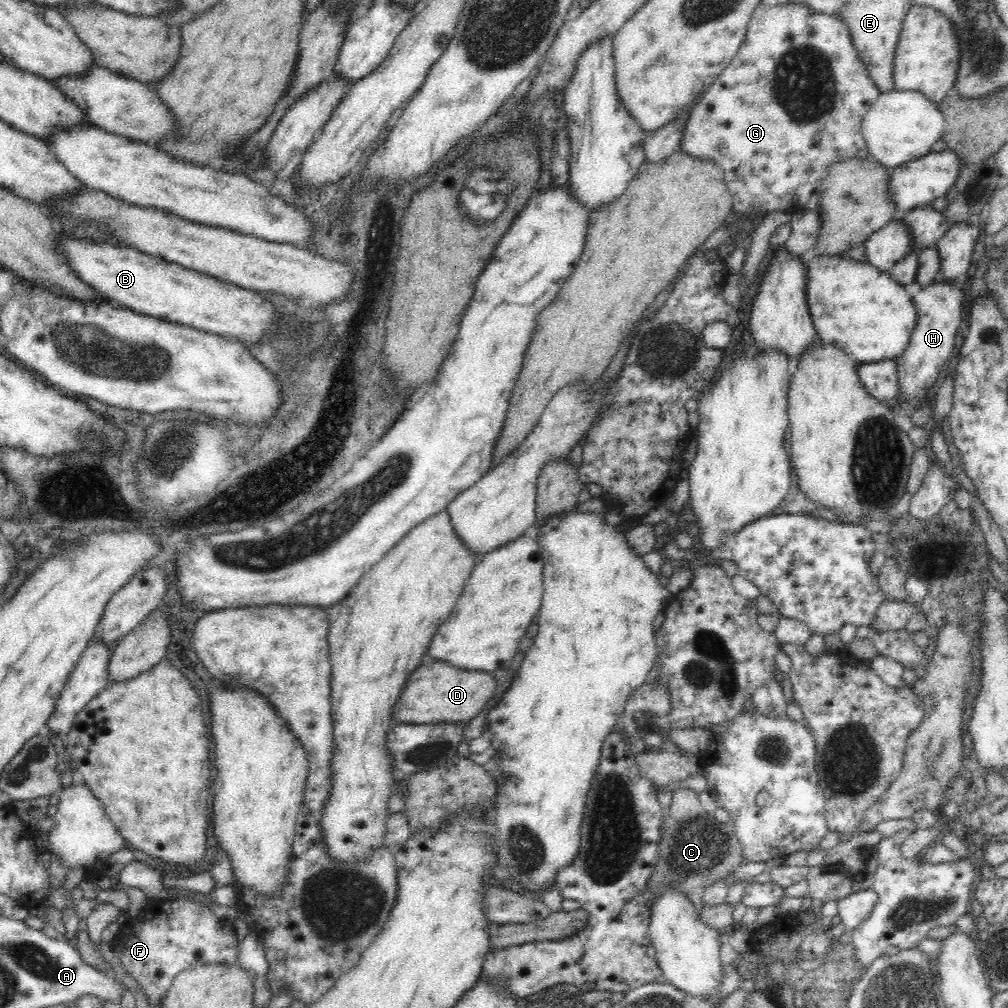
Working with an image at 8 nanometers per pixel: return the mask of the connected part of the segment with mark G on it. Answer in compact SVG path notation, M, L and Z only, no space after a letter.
M789 3L784 6L758 6L751 21L747 26L747 35L744 44L731 60L731 63L716 77L714 84L696 101L690 110L688 120L682 130L682 138L679 142L679 151L684 155L690 155L694 159L702 159L712 162L722 170L723 179L728 192L731 194L733 204L732 213L752 214L757 210L769 213L772 211L796 212L800 209L817 210L819 200L824 188L823 180L827 175L828 167L842 159L866 159L869 151L865 138L861 133L860 122L868 106L878 98L881 92L876 90L872 79L858 57L856 49L852 47L852 39L848 35L848 27L839 16L825 16L815 14L804 4Z

